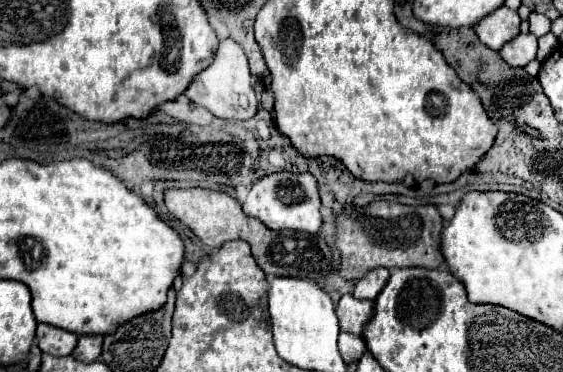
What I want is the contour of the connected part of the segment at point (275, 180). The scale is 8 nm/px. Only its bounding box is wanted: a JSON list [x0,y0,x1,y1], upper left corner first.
[243,173,323,233]

